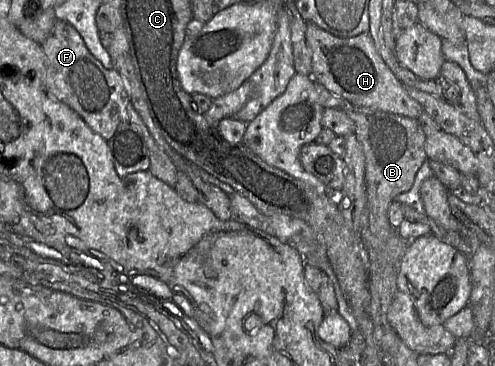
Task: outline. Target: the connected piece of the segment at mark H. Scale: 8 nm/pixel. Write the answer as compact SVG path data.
M306 22L306 41L312 55L312 78L325 86L330 92L345 98L351 104L384 112L399 114L418 119L423 113L423 107L409 96L405 86L391 71L378 53L369 32L355 37L338 37L318 27L312 22Z

